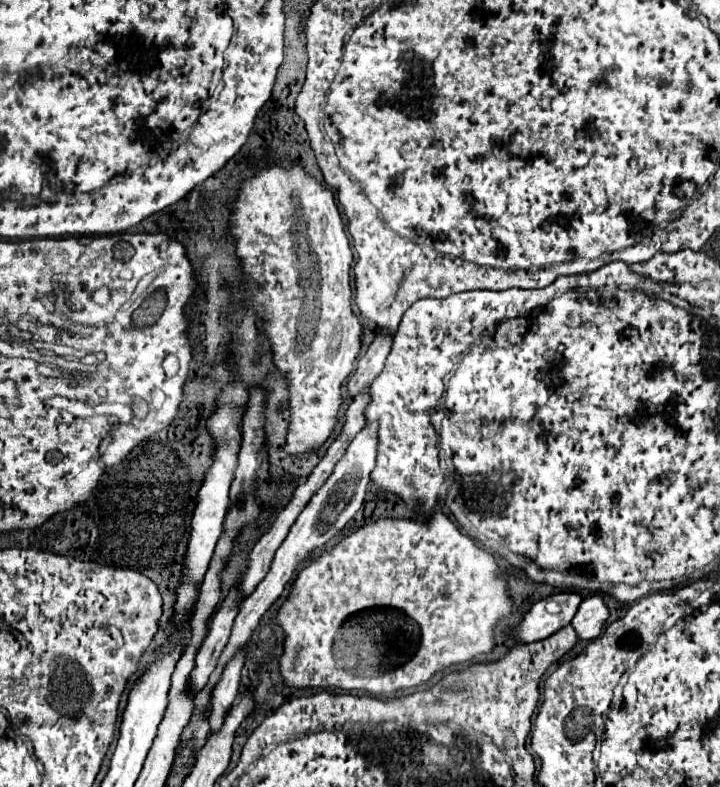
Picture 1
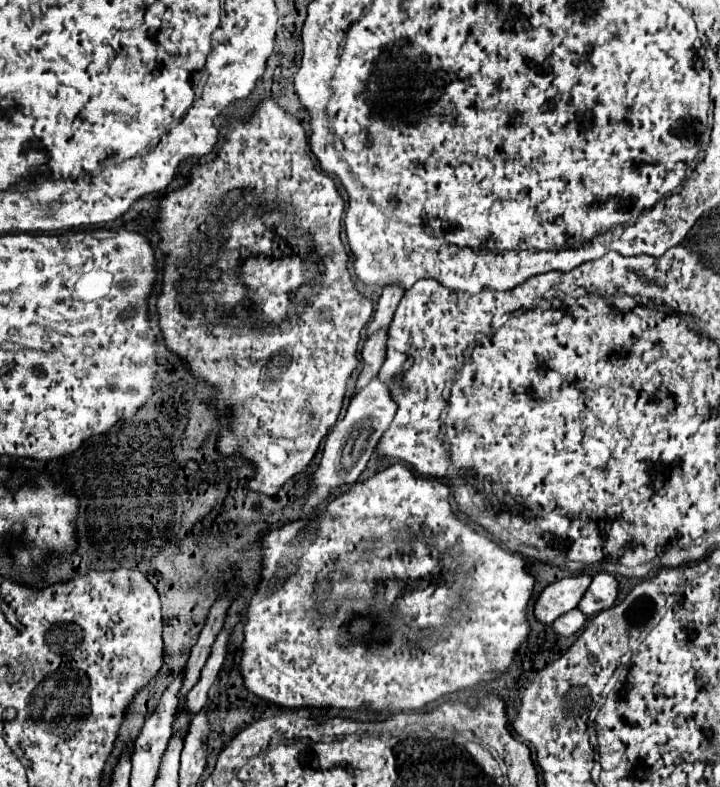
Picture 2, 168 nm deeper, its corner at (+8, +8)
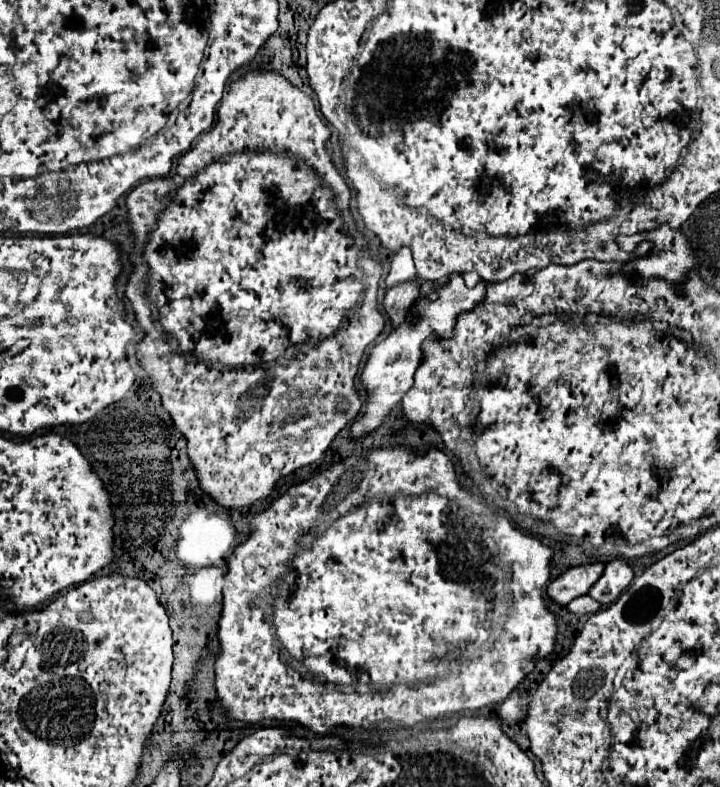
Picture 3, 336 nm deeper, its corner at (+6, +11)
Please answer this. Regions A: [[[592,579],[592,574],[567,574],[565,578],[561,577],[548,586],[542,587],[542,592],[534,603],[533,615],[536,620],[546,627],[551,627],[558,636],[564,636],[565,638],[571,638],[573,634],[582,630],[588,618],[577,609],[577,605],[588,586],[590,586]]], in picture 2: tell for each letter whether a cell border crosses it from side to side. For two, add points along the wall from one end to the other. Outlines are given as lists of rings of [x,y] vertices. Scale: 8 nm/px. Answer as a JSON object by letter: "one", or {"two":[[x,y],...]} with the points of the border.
{"A":{"two":[[576,608],[574,607],[562,614],[551,626]]}}

